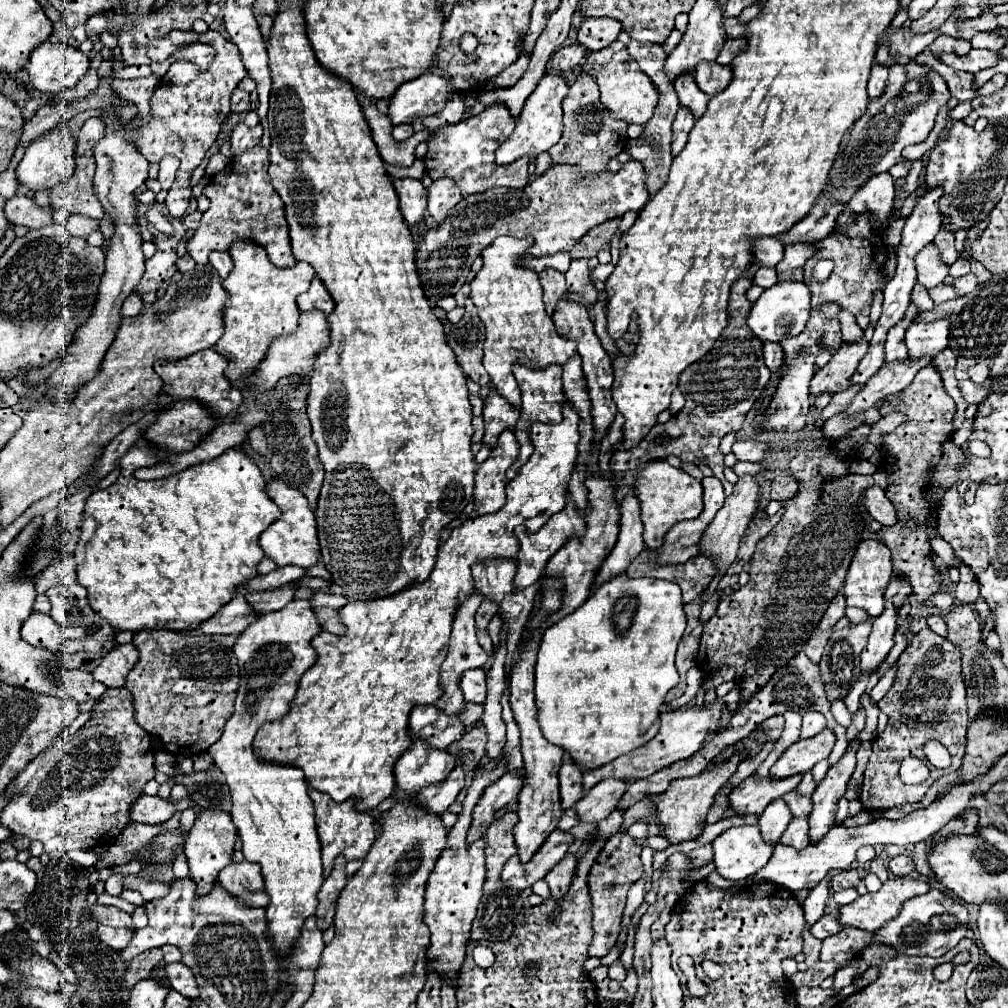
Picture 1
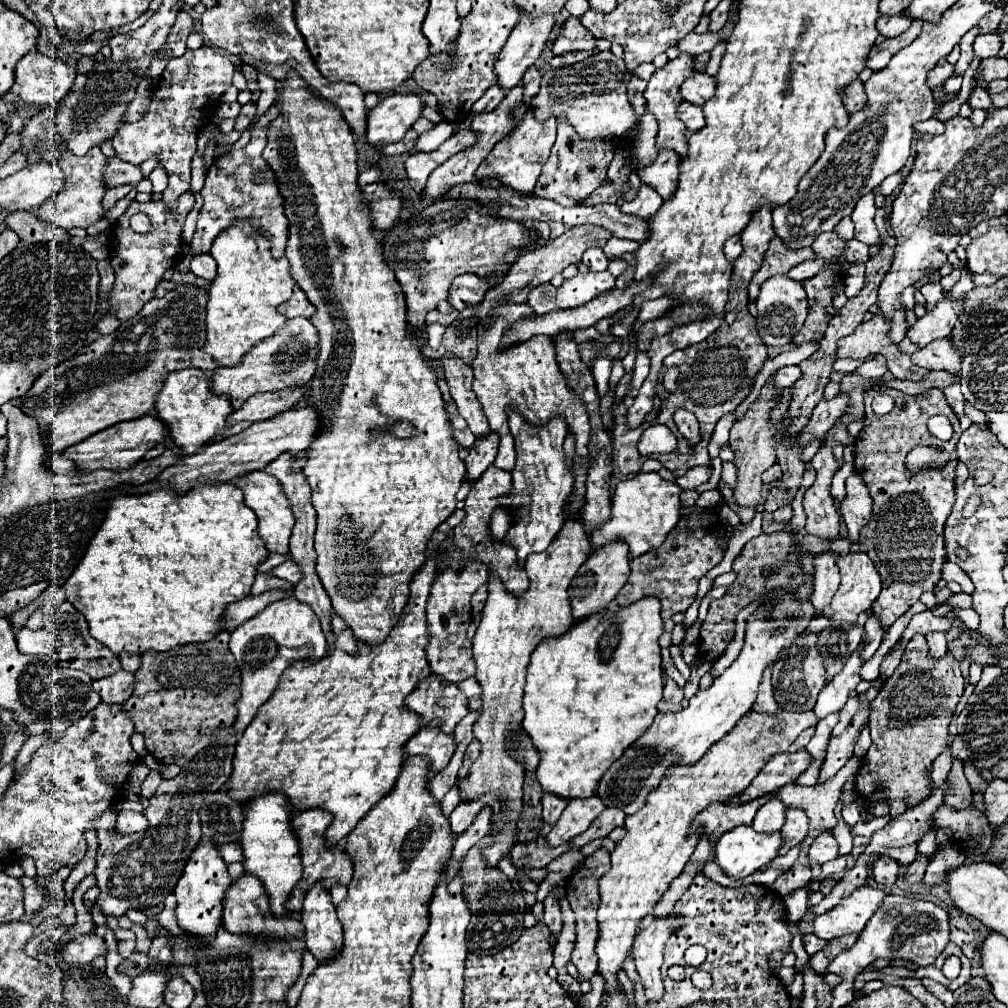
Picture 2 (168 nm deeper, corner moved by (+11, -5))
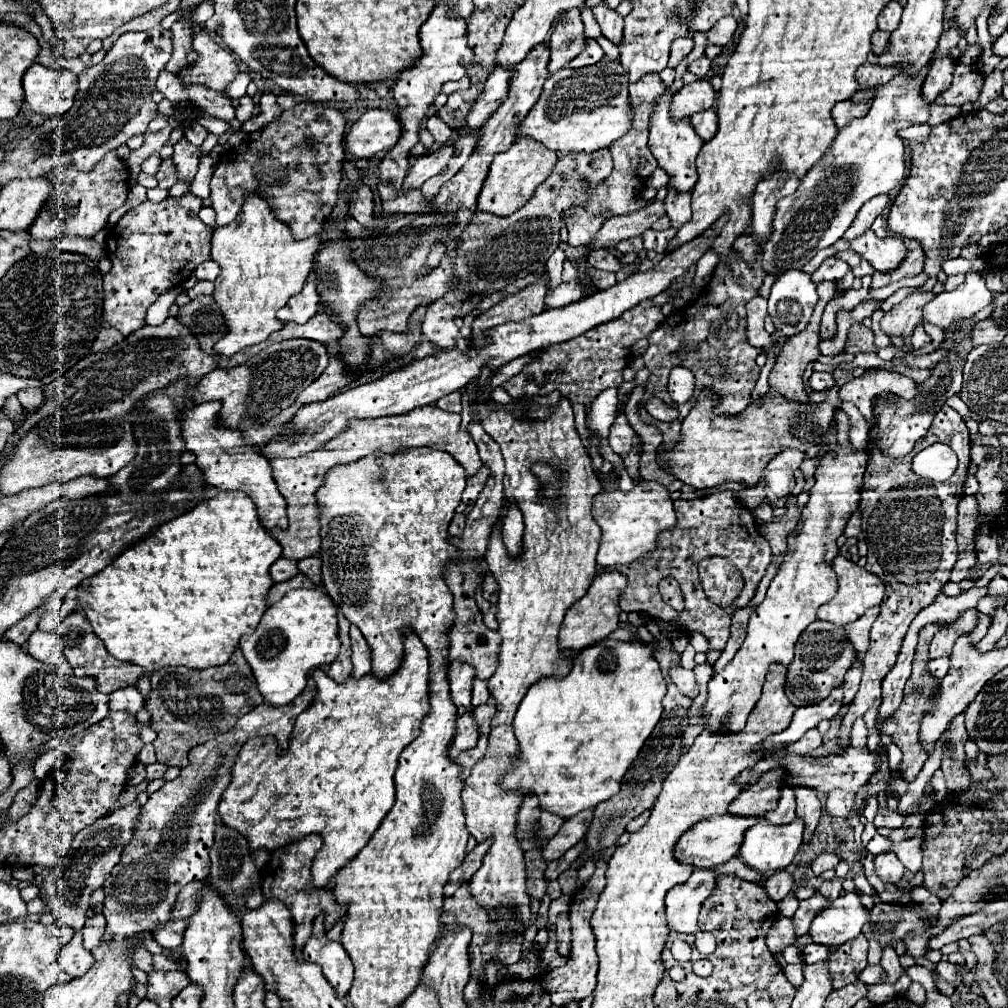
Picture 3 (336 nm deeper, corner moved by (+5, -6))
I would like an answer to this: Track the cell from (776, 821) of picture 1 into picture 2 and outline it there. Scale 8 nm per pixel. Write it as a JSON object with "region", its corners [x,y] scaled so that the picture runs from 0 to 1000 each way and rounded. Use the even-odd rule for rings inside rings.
{"region":[[[769,790],[751,804],[751,810],[745,819],[751,825],[773,825],[775,819],[779,817],[779,806],[781,806],[779,798]]]}

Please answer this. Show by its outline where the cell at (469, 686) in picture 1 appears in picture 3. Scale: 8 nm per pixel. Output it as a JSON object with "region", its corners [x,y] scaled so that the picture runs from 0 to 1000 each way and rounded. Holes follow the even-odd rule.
{"region":[[[471,674],[471,676],[469,676],[469,699],[471,699],[471,701],[473,701],[473,699],[479,699],[479,697],[483,697],[485,691],[487,691],[487,689],[485,689],[485,686],[483,686],[483,678],[477,676],[477,674]]]}

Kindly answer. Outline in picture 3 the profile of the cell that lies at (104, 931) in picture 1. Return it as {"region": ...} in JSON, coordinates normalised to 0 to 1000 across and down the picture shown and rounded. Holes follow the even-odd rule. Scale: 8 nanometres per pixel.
{"region":[[[74,926],[72,932],[61,941],[59,945],[59,955],[61,959],[64,961],[66,967],[70,967],[72,971],[74,969],[80,969],[92,955],[92,947],[88,941],[82,939],[82,932],[80,932],[80,926]]]}

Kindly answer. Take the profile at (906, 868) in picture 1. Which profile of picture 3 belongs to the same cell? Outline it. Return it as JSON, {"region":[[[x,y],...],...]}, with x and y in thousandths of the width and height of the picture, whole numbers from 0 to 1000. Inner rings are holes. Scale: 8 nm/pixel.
{"region":[[[872,846],[868,848],[868,866],[880,876],[890,876],[896,870],[898,860],[888,846]]]}

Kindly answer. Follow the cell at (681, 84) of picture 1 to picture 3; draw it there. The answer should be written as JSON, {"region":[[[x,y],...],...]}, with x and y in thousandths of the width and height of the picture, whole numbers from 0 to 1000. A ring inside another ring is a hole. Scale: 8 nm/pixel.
{"region":[[[701,108],[701,110],[693,110],[693,112],[686,114],[686,124],[689,126],[691,134],[697,140],[703,140],[711,132],[711,112],[709,112],[709,108]]]}

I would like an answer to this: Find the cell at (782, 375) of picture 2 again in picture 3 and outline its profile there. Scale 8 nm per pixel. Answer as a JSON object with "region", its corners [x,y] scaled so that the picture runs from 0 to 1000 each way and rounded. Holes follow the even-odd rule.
{"region":[[[807,368],[807,372],[803,374],[803,384],[807,388],[816,388],[816,386],[824,386],[828,382],[826,374],[822,370],[813,370],[813,368]]]}

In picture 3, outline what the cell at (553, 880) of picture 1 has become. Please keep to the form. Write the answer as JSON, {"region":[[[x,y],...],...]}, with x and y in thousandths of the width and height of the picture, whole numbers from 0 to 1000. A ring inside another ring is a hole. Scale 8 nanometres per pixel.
{"region":[[[555,906],[551,914],[551,926],[553,926],[553,943],[559,949],[564,949],[564,939],[566,939],[566,918],[564,918],[564,908]]]}

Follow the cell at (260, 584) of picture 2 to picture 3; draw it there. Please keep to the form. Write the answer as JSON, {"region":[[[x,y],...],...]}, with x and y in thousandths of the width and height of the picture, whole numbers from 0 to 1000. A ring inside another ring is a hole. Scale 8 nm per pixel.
{"region":[[[275,555],[269,564],[267,564],[267,570],[273,578],[279,578],[279,576],[285,576],[285,574],[291,574],[295,570],[295,557],[289,557],[289,555]]]}

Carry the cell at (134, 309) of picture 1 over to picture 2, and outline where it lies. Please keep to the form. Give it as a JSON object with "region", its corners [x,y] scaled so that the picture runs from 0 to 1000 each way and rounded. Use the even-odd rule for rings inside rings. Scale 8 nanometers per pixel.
{"region":[[[106,312],[106,313],[102,313],[102,315],[96,317],[96,329],[102,331],[102,333],[104,333],[104,331],[110,331],[110,329],[114,329],[114,327],[118,325],[118,321],[120,321],[118,317],[112,317],[112,315]]]}

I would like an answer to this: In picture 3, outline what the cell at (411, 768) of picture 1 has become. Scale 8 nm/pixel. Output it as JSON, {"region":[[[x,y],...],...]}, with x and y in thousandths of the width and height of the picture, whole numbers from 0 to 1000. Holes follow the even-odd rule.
{"region":[[[457,705],[453,711],[453,727],[445,739],[445,753],[453,753],[453,749],[461,743],[467,743],[473,739],[475,733],[475,723],[471,713],[467,713],[467,709],[463,709],[463,705]]]}

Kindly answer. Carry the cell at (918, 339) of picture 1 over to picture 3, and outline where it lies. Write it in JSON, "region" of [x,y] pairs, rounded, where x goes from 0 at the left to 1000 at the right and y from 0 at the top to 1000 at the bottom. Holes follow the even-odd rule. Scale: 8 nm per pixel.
{"region":[[[959,271],[957,281],[945,289],[932,291],[916,305],[916,318],[934,326],[949,322],[953,316],[961,316],[983,301],[983,289],[977,285],[977,277],[971,271]]]}

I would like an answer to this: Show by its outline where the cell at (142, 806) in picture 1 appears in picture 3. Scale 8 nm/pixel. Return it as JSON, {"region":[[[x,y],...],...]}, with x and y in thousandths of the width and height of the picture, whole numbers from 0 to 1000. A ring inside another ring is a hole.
{"region":[[[134,795],[126,801],[116,803],[110,809],[96,813],[90,820],[84,820],[82,824],[78,824],[78,828],[74,828],[68,848],[64,852],[61,852],[59,858],[55,862],[51,862],[49,870],[43,874],[43,882],[49,892],[49,900],[57,908],[57,914],[61,914],[72,922],[82,920],[84,906],[90,900],[88,888],[92,882],[102,880],[104,872],[110,868],[112,860],[118,856],[118,848],[122,846],[124,838],[132,832],[132,828],[136,824],[138,805],[140,805],[140,799]]]}

